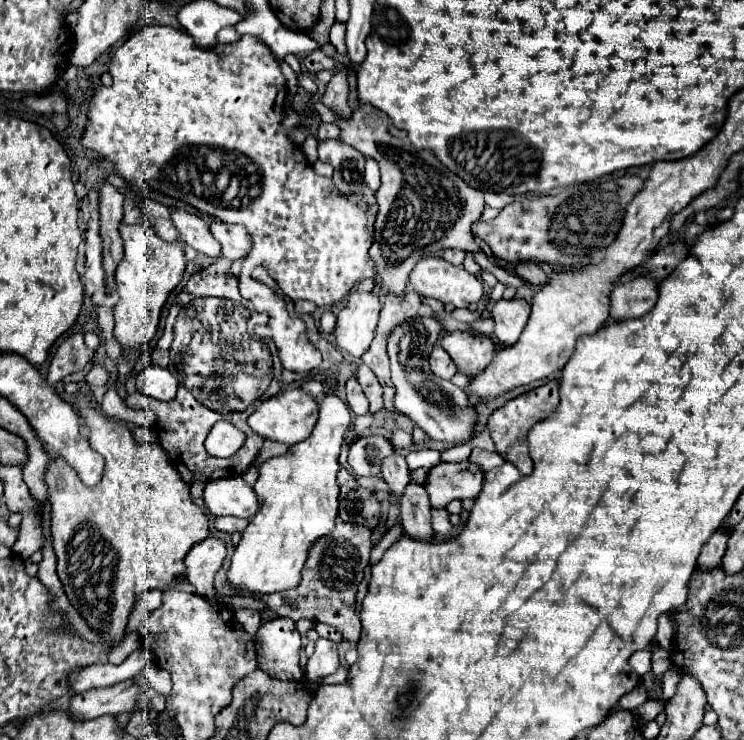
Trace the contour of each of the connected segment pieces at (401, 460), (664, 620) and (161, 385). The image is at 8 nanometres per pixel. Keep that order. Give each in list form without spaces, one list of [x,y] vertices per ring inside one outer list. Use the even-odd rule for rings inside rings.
[[[395,453],[387,459],[383,459],[383,465],[381,465],[381,473],[383,473],[383,479],[387,481],[389,485],[389,495],[393,501],[399,501],[403,497],[403,491],[405,487],[409,485],[409,467],[405,463],[405,457],[401,453]]]
[[[659,615],[659,627],[657,627],[657,635],[655,635],[655,643],[661,649],[671,651],[671,641],[673,641],[673,621],[671,615]]]
[[[147,365],[139,375],[137,375],[137,387],[141,393],[151,395],[159,401],[169,401],[177,393],[179,381],[163,367],[157,365]]]

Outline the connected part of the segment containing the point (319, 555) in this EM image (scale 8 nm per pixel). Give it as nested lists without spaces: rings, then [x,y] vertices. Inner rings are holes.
[[[337,521],[335,529],[317,539],[309,551],[305,561],[299,587],[291,591],[279,591],[269,595],[257,595],[261,603],[269,611],[275,611],[281,617],[291,617],[293,621],[309,619],[313,623],[333,625],[341,631],[343,643],[347,647],[355,647],[361,635],[361,621],[355,615],[355,591],[363,581],[363,569],[369,563],[371,553],[371,529],[363,523],[345,523]]]

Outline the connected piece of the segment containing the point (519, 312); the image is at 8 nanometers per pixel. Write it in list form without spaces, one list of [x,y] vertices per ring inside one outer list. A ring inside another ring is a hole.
[[[511,299],[511,301],[497,301],[493,305],[493,311],[491,311],[493,319],[495,319],[495,335],[497,339],[509,347],[509,345],[515,345],[519,335],[523,333],[527,321],[529,321],[529,315],[531,315],[531,305],[525,301],[525,299]]]

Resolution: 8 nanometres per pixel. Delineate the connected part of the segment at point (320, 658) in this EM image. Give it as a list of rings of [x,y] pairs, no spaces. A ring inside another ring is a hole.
[[[319,639],[315,643],[315,653],[309,657],[305,667],[305,679],[307,681],[319,681],[325,675],[335,673],[341,667],[339,657],[339,645],[331,639]]]

